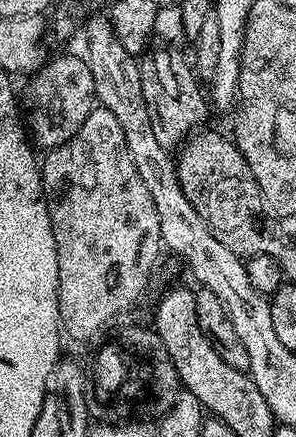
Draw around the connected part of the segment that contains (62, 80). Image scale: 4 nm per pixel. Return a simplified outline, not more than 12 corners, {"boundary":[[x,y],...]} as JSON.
{"boundary":[[82,59],[45,60],[22,89],[22,120],[57,149],[97,104]]}

